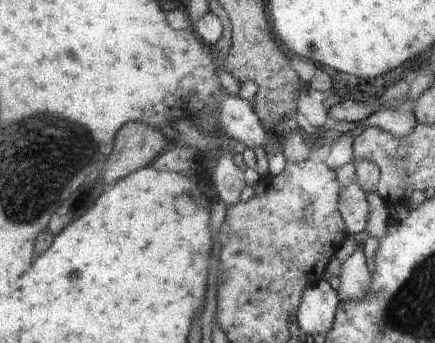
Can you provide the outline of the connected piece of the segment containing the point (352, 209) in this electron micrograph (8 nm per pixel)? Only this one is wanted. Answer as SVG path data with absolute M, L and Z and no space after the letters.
M355 179L345 188L340 188L340 212L349 233L364 232L369 220L369 202L366 191Z

